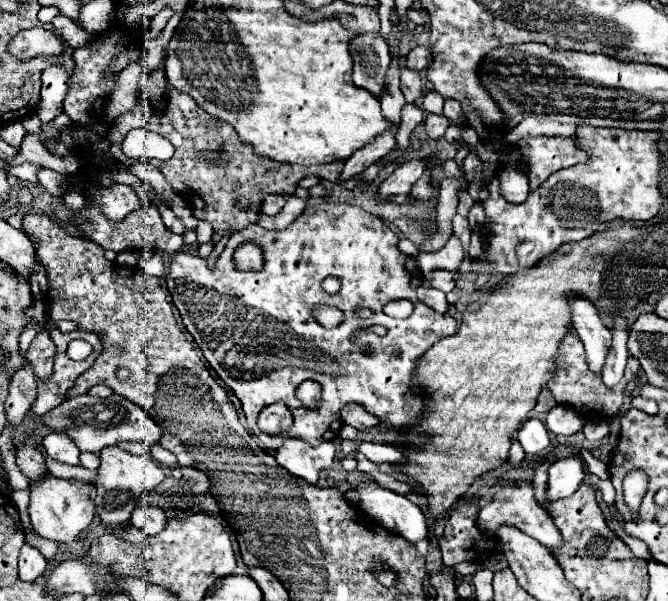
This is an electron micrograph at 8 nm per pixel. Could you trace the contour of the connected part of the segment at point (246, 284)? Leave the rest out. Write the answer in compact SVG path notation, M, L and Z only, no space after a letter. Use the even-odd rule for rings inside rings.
M314 203L308 205L302 215L290 223L282 231L266 231L260 225L248 225L242 231L232 233L230 241L226 243L226 249L218 255L212 269L206 267L202 257L190 255L186 251L180 251L174 255L166 285L172 295L174 305L178 307L182 321L188 329L188 333L194 337L198 347L202 349L206 361L212 365L212 369L220 375L220 379L236 393L236 397L242 403L242 409L248 419L250 431L260 439L260 443L268 451L276 451L282 445L284 437L296 437L312 447L336 439L338 433L326 433L336 427L340 427L340 407L346 403L360 403L370 411L374 417L378 417L382 423L388 423L396 429L408 429L422 421L422 413L426 407L426 397L410 385L410 379L416 371L416 361L429 350L436 341L457 331L458 323L448 313L436 313L424 303L416 299L416 289L420 285L420 275L410 269L420 269L416 259L404 255L398 249L400 237L378 217L372 215L360 207L352 205L332 205L332 203ZM252 241L264 249L264 269L262 271L250 271L242 273L236 271L232 265L232 253L240 243ZM324 277L336 277L342 285L342 289L336 295L328 295L320 283ZM392 299L408 299L414 303L414 313L404 319L390 319L384 315L384 305ZM318 305L334 305L346 313L344 323L336 329L324 329L314 317L314 307ZM360 307L370 307L376 311L374 319L362 319L358 317ZM370 325L384 325L388 333L384 337L378 337L376 333L362 333L356 343L350 343L350 335L360 327ZM304 379L318 379L322 383L322 405L318 411L310 411L300 405L296 399L296 387ZM284 401L288 409L294 415L294 427L282 435L282 437L268 437L256 427L256 417L262 407Z

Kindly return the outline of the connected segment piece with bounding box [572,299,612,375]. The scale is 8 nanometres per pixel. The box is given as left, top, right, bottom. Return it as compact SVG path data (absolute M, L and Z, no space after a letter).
M574 299L572 301L572 321L574 329L578 331L584 347L586 347L586 361L594 375L602 373L604 359L610 351L612 335L610 329L604 325L600 315L596 311L590 311L590 305L586 299Z

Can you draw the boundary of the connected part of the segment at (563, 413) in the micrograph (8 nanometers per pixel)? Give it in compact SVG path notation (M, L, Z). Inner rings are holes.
M554 405L546 413L546 429L554 435L574 435L584 427L584 419L578 411L566 405Z

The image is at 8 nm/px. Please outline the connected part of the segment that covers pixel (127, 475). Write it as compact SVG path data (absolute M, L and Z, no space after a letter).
M106 447L100 453L100 467L98 467L98 497L96 497L96 515L100 517L104 527L124 527L134 509L136 501L146 493L152 491L164 479L162 469L150 455L132 455L120 447Z

